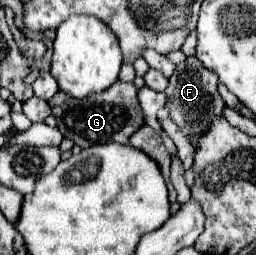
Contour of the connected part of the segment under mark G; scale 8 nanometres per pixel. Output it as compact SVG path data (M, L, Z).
M117 81L113 87L109 87L103 93L95 93L89 95L83 101L73 101L67 93L59 91L55 93L51 99L51 111L59 121L59 131L63 133L63 137L71 139L75 145L87 149L91 145L97 143L127 143L129 137L141 127L145 125L143 119L143 111L137 99L137 87L133 83L125 83L125 91L123 91L123 83Z

